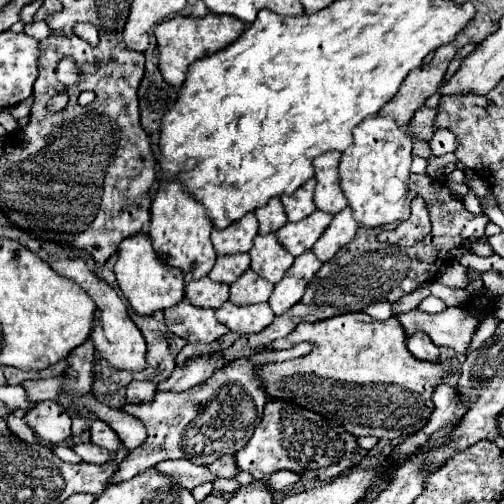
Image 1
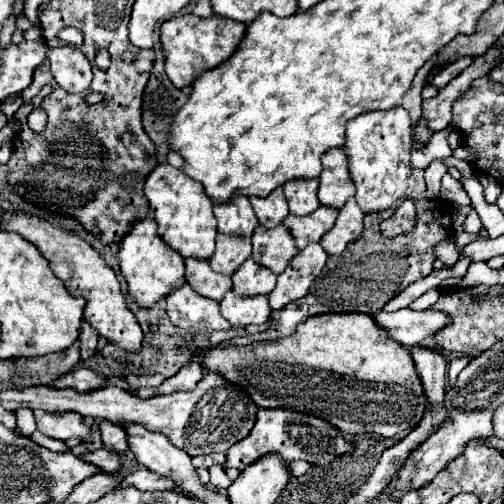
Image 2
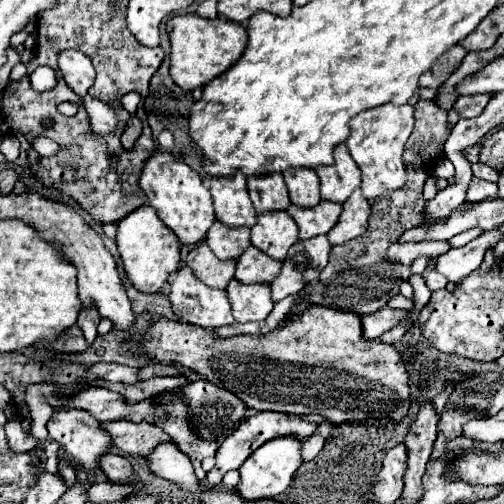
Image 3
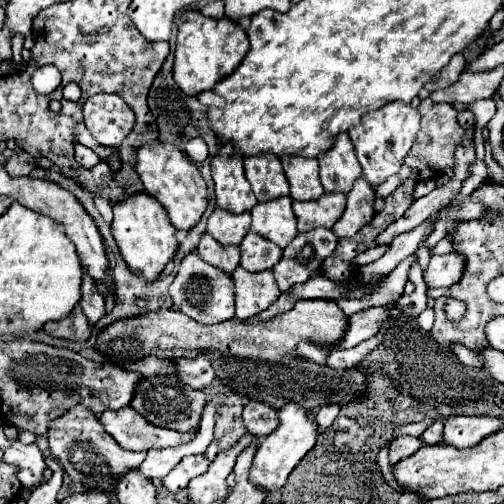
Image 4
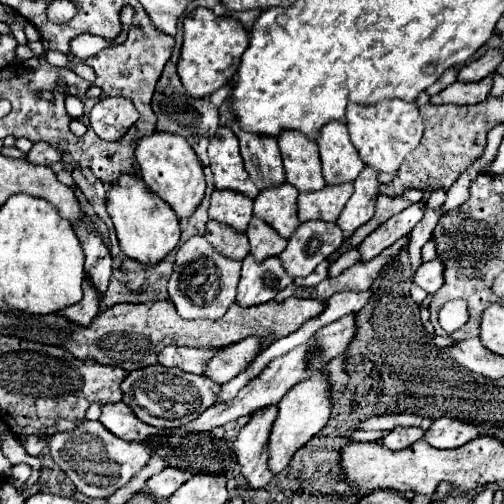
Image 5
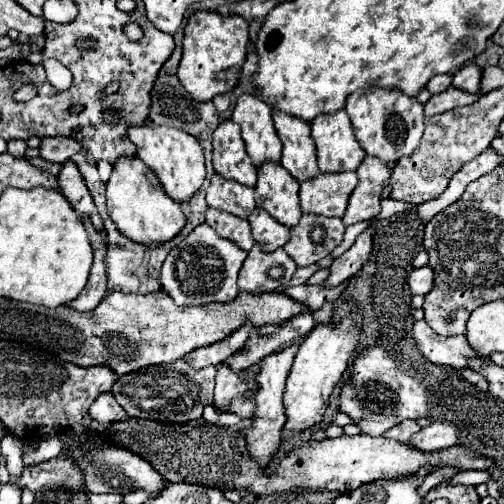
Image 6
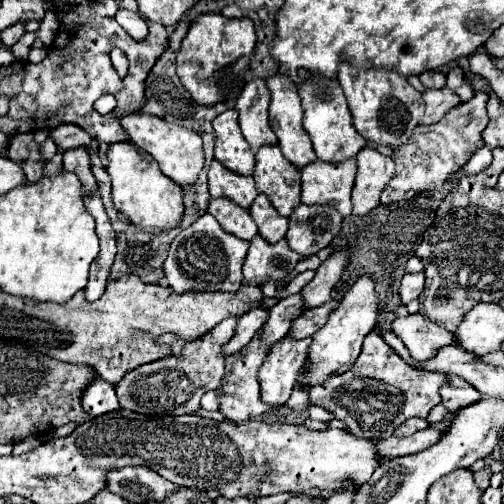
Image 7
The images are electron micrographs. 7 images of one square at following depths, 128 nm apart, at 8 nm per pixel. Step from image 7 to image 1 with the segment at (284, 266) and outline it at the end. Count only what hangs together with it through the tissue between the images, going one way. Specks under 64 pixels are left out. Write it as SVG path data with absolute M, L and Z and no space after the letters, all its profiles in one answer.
M226 302L216 310L216 318L220 324L224 324L230 332L238 334L250 334L264 330L272 318L274 312L268 304L252 304L252 306L234 306L232 302Z

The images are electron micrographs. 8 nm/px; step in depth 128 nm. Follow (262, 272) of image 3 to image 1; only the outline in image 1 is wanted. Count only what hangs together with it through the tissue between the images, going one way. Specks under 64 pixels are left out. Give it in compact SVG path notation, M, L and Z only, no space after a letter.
M248 270L244 276L240 276L230 286L230 302L236 306L250 306L250 304L268 302L272 290L274 290L274 284L268 284L268 280L264 280L256 272Z

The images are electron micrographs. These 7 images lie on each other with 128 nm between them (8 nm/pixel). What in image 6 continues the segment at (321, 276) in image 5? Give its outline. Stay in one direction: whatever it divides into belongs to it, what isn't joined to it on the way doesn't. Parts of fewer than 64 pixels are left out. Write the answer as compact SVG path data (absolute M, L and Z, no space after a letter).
M317 264L307 267L298 267L294 273L295 277L291 279L290 284L295 286L306 284L308 279L319 269L320 267Z

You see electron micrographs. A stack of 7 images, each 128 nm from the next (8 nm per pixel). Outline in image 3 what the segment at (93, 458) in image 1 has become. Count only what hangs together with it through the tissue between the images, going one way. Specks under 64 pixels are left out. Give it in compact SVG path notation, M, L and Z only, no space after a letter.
M118 454L104 456L104 460L100 460L100 468L108 476L110 482L128 482L134 478L134 470L130 462Z

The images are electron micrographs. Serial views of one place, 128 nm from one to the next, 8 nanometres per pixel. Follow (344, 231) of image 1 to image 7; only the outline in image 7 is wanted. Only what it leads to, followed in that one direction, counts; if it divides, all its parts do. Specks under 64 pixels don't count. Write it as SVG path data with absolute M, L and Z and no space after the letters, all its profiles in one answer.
M368 146L360 150L356 162L358 174L352 190L352 214L364 216L380 204L380 194L394 176L394 162Z

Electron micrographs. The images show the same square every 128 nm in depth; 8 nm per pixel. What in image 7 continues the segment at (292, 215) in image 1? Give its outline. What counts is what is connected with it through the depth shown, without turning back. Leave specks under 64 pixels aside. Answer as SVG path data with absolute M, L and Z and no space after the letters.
M276 74L272 78L266 80L272 102L270 102L270 126L274 130L274 134L278 136L278 146L282 150L282 154L286 156L286 160L290 164L294 164L296 168L304 168L310 162L316 160L316 154L312 150L312 142L308 138L308 134L302 128L302 106L300 106L300 96L296 86L284 76L284 74Z

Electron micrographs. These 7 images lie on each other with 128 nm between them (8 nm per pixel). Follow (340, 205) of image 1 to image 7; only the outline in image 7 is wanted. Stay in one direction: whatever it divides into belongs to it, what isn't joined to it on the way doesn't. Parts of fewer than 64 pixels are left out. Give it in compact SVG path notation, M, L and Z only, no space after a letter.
M310 76L306 78L306 82L300 84L298 94L302 98L302 108L304 108L304 130L308 132L314 144L314 152L318 160L338 164L356 158L356 154L366 146L366 140L352 126L352 116L338 82L328 78L320 80L320 76L316 78Z

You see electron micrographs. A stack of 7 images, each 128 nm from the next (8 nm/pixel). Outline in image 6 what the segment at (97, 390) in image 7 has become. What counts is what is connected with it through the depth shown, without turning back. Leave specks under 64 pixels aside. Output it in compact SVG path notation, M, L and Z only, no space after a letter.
M108 392L108 394L100 394L94 404L90 406L90 416L102 426L108 428L108 424L114 424L114 420L126 420L128 414L124 412L124 408L116 402L116 398Z

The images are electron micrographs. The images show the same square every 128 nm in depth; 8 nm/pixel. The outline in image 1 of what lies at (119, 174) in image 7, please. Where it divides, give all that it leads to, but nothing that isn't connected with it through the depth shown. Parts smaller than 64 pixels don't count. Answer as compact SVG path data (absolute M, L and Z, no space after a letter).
M140 232L138 236L130 236L120 244L118 262L114 266L116 282L132 310L140 316L152 316L158 310L166 310L176 306L184 298L184 274L178 268L168 268L162 264L158 254L152 248L150 236Z

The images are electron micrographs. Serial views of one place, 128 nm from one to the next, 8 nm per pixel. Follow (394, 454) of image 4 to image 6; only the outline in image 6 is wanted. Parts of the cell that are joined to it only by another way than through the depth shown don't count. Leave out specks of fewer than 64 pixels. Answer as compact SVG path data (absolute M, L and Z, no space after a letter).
M404 420L402 424L398 426L392 426L384 436L386 438L394 438L398 442L410 442L410 438L420 430L418 422L412 422L412 420Z

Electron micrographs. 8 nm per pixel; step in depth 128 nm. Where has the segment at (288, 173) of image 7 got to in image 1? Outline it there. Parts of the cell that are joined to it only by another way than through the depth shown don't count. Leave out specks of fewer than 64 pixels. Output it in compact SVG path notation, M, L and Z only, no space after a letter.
M258 234L254 240L254 246L250 250L250 258L252 258L250 268L272 284L280 282L284 278L286 270L294 262L294 256L290 252L286 252L284 246L280 246L280 242L276 240L274 234L266 234L266 236Z

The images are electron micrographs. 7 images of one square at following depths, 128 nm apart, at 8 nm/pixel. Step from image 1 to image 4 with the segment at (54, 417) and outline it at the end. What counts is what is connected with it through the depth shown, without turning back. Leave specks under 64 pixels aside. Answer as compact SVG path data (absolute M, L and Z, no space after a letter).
M80 404L70 408L64 416L60 416L60 420L52 420L48 428L48 442L50 454L62 464L64 472L72 480L96 490L110 490L116 484L118 474L138 468L146 458L144 452L128 452L120 448L118 442L104 430L96 414L88 412L88 408Z

